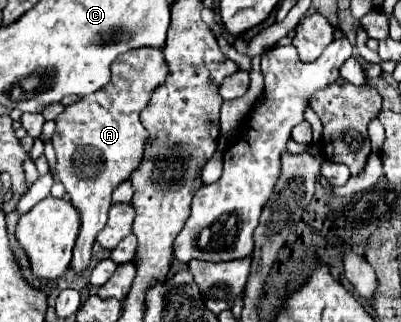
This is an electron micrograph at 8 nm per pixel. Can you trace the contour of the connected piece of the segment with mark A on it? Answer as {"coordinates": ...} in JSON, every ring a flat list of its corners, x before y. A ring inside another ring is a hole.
{"coordinates":[[149,47,127,51,111,65,111,81,107,87,67,105,55,119,57,127,51,143,57,153,57,165,53,177,63,183,73,205,81,211,81,231,75,241,71,261,71,269,75,273,83,273,89,265,91,247,97,233,107,223,107,211,113,205,113,189,127,181,143,159,147,131,139,115,149,105,151,93,165,81,165,77,167,63,161,51]]}

